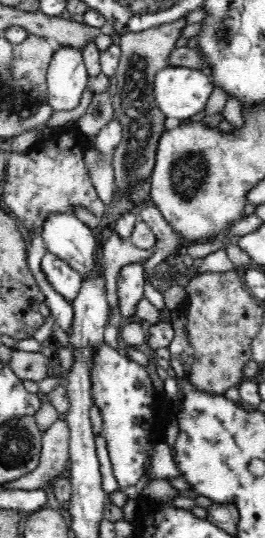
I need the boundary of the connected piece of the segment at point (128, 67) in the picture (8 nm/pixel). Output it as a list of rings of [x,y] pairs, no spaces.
[[[182,19],[176,22],[150,27],[148,30],[120,34],[120,60],[115,76],[115,92],[112,95],[114,117],[119,120],[122,138],[113,151],[115,187],[127,187],[127,182],[145,179],[152,175],[156,161],[159,139],[165,131],[165,119],[154,98],[153,80],[157,71],[167,67],[167,56],[175,48],[175,41],[185,25]]]

